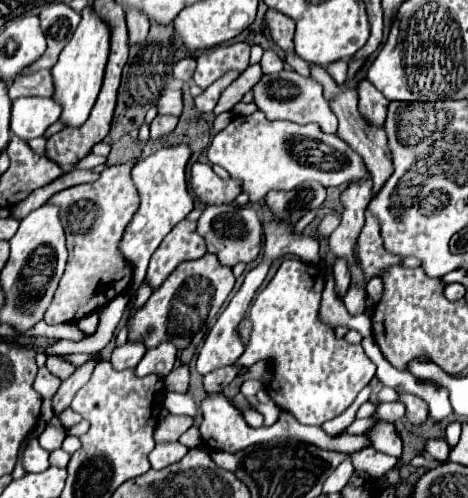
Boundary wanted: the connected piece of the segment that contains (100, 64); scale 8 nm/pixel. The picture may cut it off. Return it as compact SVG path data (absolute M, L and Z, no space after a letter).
M85 6L81 16L83 18L81 18L79 28L75 30L71 42L59 54L59 60L51 70L53 86L55 86L53 100L57 100L57 104L63 106L59 122L63 122L67 128L77 128L89 118L89 112L97 100L97 94L99 94L99 88L103 82L103 72L105 72L107 56L109 56L107 24L91 10L91 6Z

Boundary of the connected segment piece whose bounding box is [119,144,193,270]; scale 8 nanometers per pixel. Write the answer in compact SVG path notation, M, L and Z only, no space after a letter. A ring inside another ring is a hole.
M169 146L157 150L145 160L139 160L131 170L133 184L141 194L141 206L137 208L137 214L133 214L133 222L129 222L129 226L125 228L125 234L119 242L119 250L129 262L135 262L137 270L147 268L151 254L157 250L157 246L163 242L169 230L173 230L173 226L193 210L193 198L187 190L185 180L185 166L189 156L189 146Z

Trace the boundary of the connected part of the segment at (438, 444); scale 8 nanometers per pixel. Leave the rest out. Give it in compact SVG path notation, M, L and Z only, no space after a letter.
M431 438L431 440L427 440L427 442L425 442L423 454L433 456L435 460L443 462L443 460L447 460L447 456L449 456L449 446L447 446L447 444L445 444L445 440L441 440L441 438Z

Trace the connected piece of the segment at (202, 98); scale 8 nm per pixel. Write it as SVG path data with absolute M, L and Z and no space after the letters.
M227 72L225 76L221 76L221 80L213 82L207 90L203 90L203 94L199 94L199 96L195 98L195 108L197 108L199 112L203 112L203 114L211 114L213 108L215 108L215 104L217 104L217 100L219 100L219 96L221 96L221 92L223 92L237 76L239 76L237 72Z

